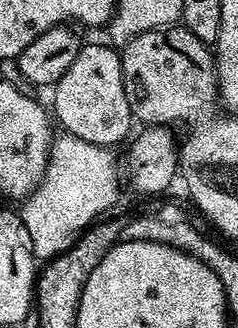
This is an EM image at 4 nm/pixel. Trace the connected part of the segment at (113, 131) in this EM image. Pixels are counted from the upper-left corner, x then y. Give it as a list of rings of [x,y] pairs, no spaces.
[[[84,44],[79,50],[77,59],[73,59],[73,63],[69,63],[69,71],[65,71],[65,75],[61,75],[59,82],[53,86],[53,93],[55,93],[56,113],[54,116],[57,121],[57,116],[59,116],[60,123],[64,125],[62,128],[66,132],[86,141],[91,141],[95,145],[106,145],[108,147],[115,147],[118,141],[124,140],[123,142],[126,142],[128,140],[129,134],[132,132],[133,118],[131,104],[125,95],[123,58],[110,44]]]

